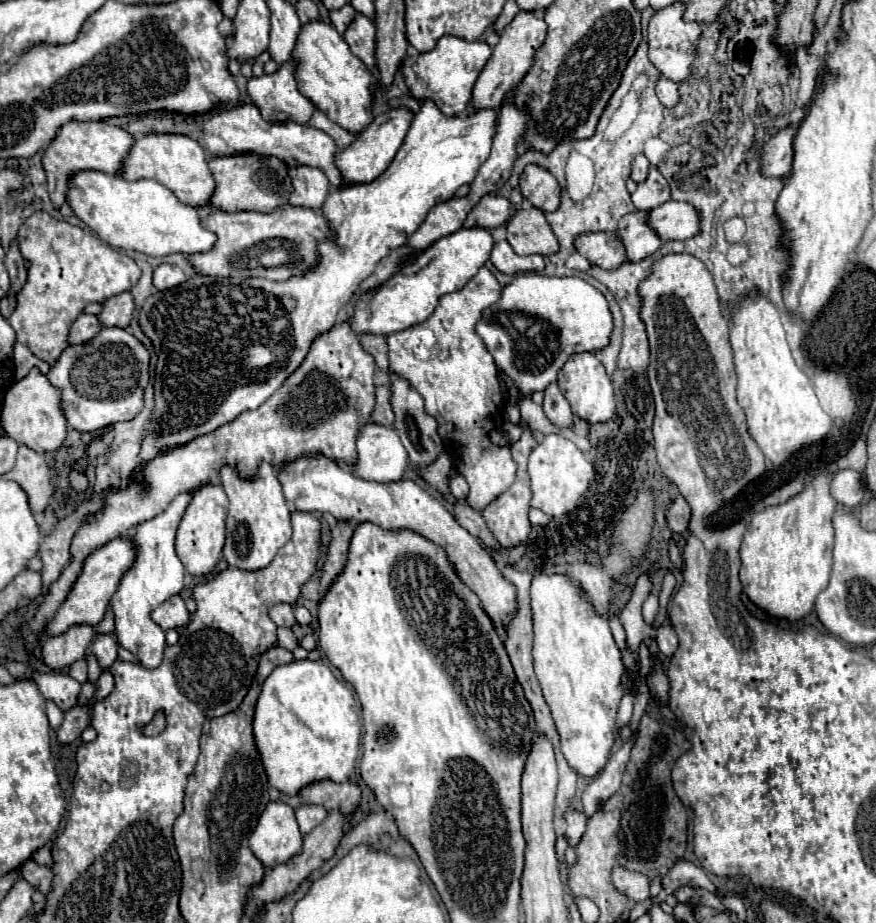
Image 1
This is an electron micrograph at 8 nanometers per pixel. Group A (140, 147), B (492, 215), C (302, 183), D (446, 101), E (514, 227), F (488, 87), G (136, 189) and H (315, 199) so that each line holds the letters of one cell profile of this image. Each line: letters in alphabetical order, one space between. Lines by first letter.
A
B
C H
D
E
F
G

